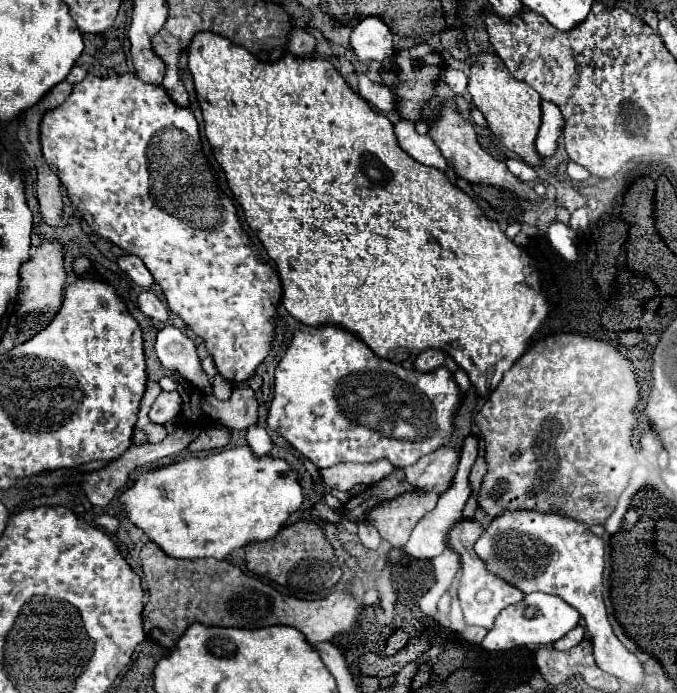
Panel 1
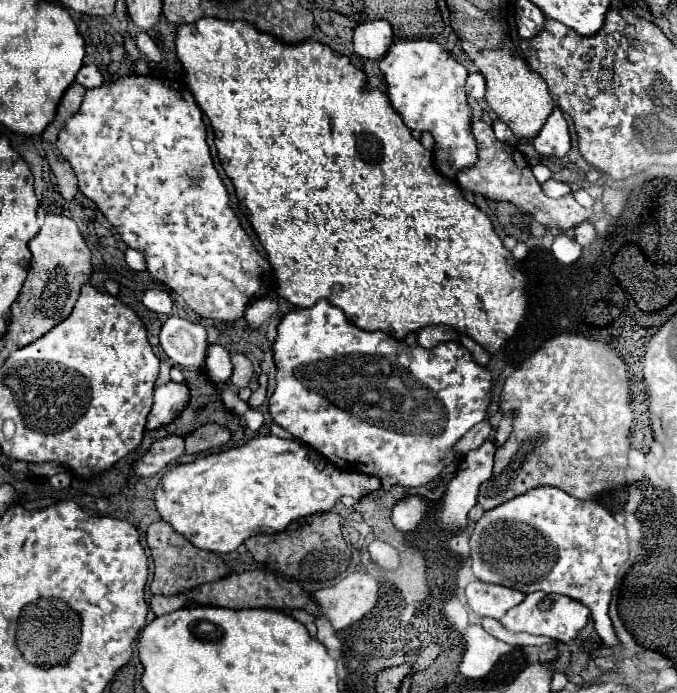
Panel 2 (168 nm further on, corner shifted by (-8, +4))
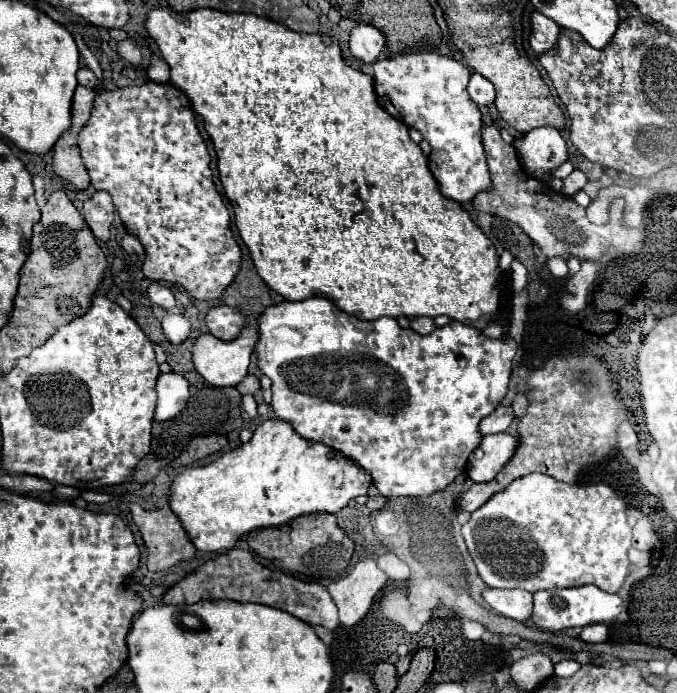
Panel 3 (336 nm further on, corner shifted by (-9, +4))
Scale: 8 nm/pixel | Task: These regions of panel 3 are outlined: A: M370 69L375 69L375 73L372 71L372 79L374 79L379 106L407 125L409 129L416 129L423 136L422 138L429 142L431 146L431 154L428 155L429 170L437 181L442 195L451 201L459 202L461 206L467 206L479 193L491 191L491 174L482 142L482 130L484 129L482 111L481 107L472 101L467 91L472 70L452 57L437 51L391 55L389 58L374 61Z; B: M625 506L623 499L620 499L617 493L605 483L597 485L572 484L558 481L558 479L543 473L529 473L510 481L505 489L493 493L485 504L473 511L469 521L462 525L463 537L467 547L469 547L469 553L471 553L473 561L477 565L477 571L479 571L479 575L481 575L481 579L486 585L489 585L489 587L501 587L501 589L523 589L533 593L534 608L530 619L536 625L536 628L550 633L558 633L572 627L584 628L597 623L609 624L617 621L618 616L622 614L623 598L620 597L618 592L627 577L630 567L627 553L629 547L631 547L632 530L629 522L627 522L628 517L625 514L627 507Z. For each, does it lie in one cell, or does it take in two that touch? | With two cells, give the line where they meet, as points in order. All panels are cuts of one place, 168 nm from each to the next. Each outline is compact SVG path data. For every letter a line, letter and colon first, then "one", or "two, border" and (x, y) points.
A: one
B: two, border (617, 593), (609, 592), (589, 582), (577, 586), (544, 588), (537, 590), (533, 594)

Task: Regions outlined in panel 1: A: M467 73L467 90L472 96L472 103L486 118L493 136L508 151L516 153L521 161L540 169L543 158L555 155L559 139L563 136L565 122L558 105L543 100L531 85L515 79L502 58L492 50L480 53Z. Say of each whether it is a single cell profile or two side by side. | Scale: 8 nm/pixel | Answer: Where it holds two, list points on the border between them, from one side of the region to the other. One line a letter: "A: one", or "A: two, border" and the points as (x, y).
A: two, border (542, 99), (540, 101), (540, 124), (534, 139), (535, 150), (542, 158)

